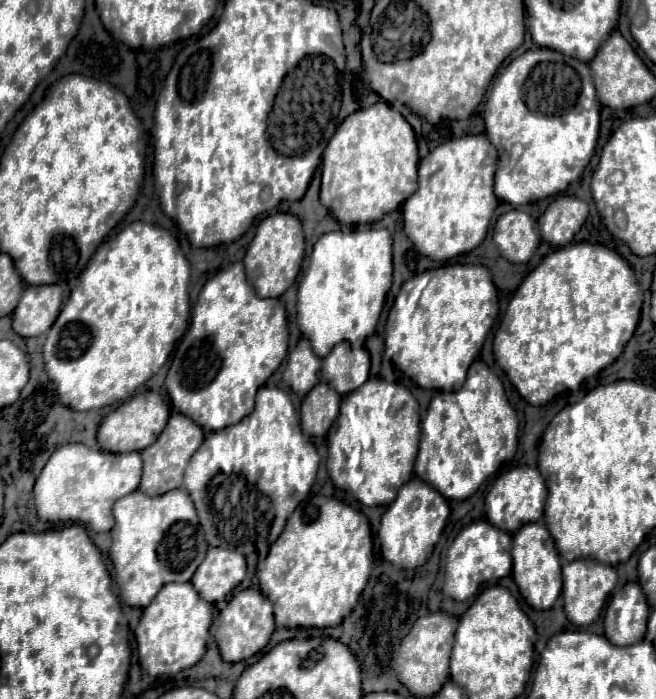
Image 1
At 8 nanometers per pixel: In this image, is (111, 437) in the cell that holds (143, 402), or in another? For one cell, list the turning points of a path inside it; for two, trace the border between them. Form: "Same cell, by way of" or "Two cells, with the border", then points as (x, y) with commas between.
Same cell, by way of (110, 425)

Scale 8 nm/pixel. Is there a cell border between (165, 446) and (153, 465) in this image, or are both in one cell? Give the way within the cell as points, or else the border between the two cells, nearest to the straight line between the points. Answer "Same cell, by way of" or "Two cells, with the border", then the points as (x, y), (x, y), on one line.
Same cell, by way of (159, 456)

